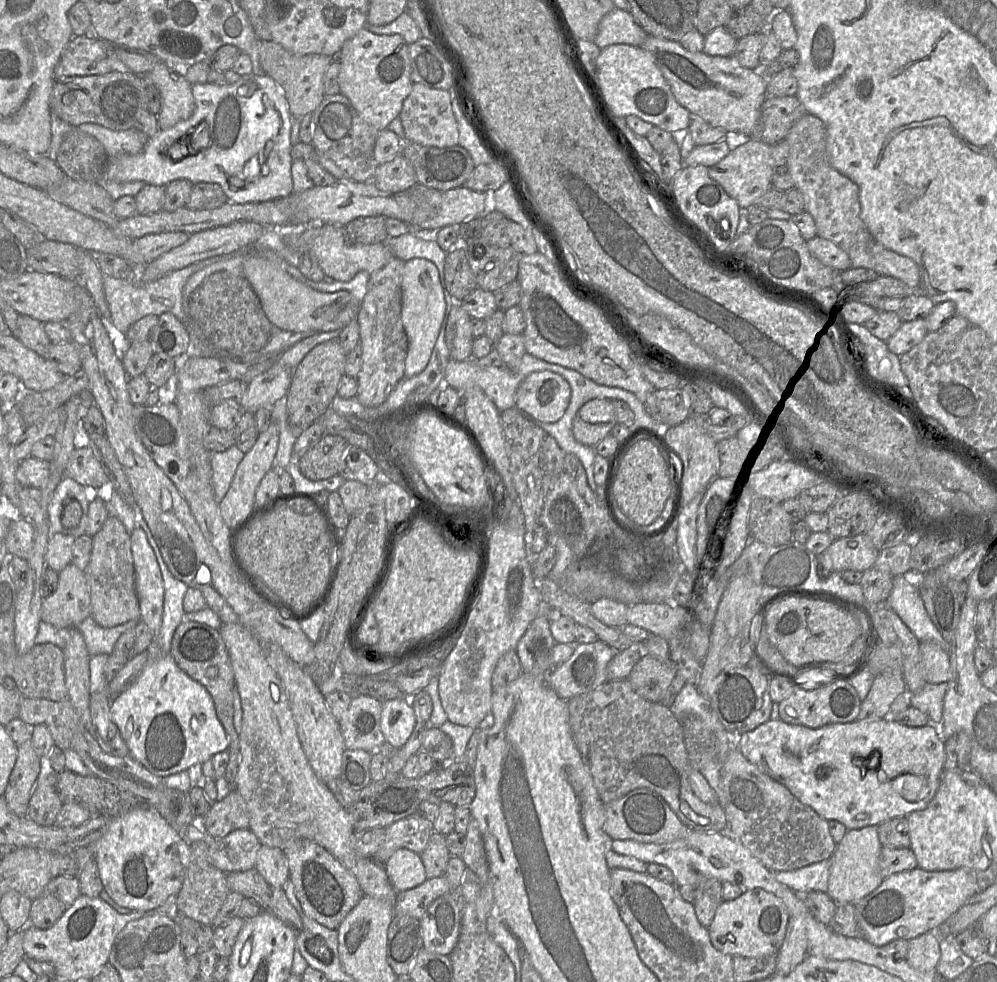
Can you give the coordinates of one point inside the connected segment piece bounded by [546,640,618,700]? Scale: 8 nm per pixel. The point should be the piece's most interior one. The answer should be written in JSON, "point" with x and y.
{"point":[586,669]}

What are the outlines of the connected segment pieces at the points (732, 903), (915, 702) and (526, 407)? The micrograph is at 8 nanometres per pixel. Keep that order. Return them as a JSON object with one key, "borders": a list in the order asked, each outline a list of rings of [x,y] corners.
{"borders":[[[[762,889],[743,892],[738,898],[722,901],[708,927],[712,945],[732,957],[761,958],[776,955],[785,938],[789,914],[781,899]]],[[[947,683],[931,684],[911,694],[911,706],[925,713],[932,724],[941,726],[943,721],[943,704],[947,691]]],[[[548,371],[526,376],[516,391],[516,408],[536,422],[556,422],[565,413],[571,395],[567,380]]]]}

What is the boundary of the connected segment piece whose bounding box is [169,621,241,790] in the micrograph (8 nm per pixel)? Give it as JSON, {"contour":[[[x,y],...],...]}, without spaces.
{"contour":[[[183,621],[175,630],[169,654],[178,667],[189,677],[202,684],[210,693],[217,717],[229,738],[229,763],[225,778],[232,789],[237,789],[237,775],[241,761],[240,741],[234,727],[234,691],[236,689],[233,668],[219,630],[194,621]]]}

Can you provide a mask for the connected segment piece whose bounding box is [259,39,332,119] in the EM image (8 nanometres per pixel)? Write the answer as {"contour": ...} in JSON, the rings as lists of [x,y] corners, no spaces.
{"contour":[[[259,39],[259,59],[266,75],[270,76],[284,90],[289,110],[293,117],[301,119],[312,113],[324,99],[324,76],[332,57],[320,54],[297,56],[274,41]]]}

